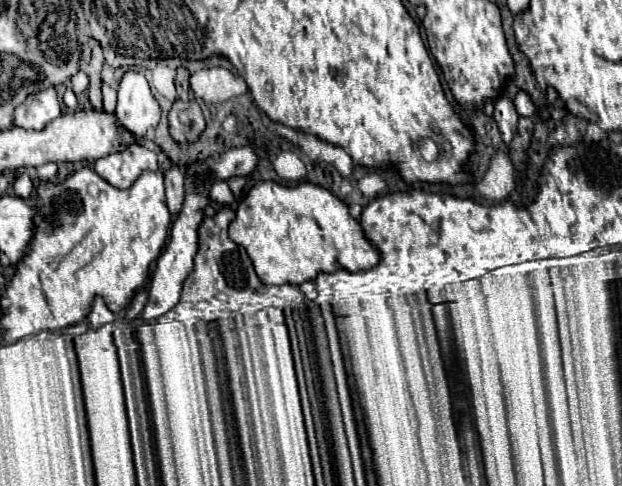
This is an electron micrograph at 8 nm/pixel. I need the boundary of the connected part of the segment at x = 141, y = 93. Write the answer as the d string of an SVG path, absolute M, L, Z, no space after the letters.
M129 71L123 75L119 85L117 101L117 121L137 139L147 137L159 123L161 109L147 85L143 73Z

